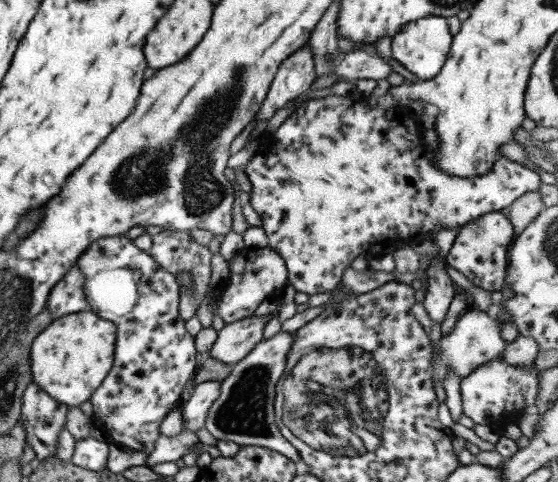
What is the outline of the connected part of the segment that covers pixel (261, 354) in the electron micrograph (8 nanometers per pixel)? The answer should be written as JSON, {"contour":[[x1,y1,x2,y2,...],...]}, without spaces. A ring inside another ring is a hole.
{"contour":[[279,330,268,339,261,339,240,361,233,363,229,374,221,381,218,397,208,408,203,427,217,439,233,441,238,446,258,446,276,451,298,463,298,452,282,437,275,424,273,403,275,387,284,366,286,354,293,344,292,332]]}

